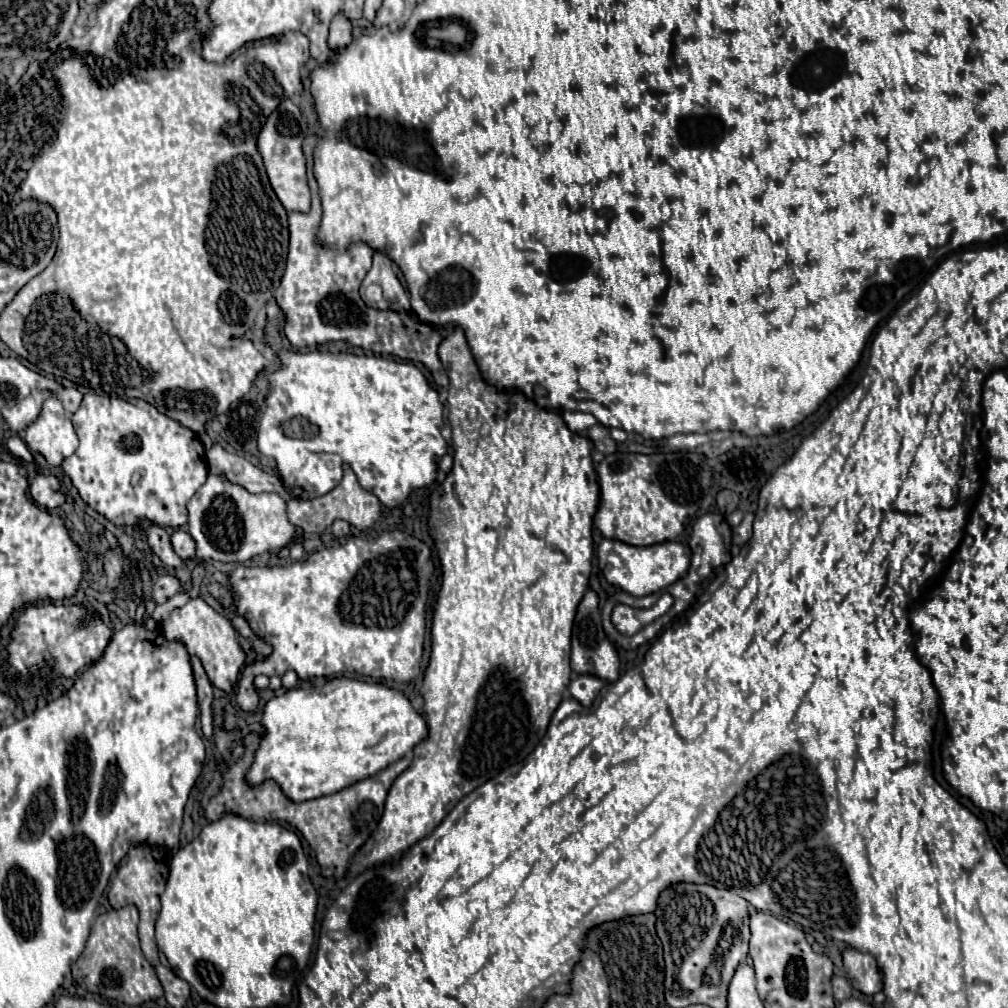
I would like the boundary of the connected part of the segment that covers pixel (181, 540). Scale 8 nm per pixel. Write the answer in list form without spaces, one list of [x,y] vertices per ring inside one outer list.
[[[175,530],[171,534],[171,544],[173,544],[173,550],[183,558],[183,560],[189,560],[195,556],[195,540],[191,538],[189,532],[185,530]]]

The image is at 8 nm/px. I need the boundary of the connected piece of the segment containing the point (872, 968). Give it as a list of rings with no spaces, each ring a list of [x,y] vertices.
[[[855,948],[843,950],[843,966],[847,972],[847,978],[851,978],[853,988],[857,988],[863,994],[873,996],[881,990],[881,974],[877,968],[877,962],[871,954],[863,954]]]

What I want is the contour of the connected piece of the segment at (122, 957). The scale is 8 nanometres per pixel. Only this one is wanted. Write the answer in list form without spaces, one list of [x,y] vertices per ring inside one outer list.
[[[135,906],[109,910],[97,916],[87,946],[71,968],[73,980],[85,984],[85,988],[93,994],[101,994],[105,998],[113,998],[129,1006],[141,1006],[143,1002],[157,1000],[159,996],[163,996],[163,988],[159,984],[153,966],[147,964],[145,956],[141,954],[137,924],[139,924],[139,912]]]

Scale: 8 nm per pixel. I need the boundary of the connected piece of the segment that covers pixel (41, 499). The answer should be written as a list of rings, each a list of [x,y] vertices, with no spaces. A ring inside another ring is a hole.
[[[37,474],[37,476],[31,480],[29,492],[31,492],[33,500],[35,500],[39,506],[47,508],[47,510],[59,508],[59,506],[65,502],[65,496],[63,496],[63,490],[61,490],[61,482],[59,482],[55,476]]]

